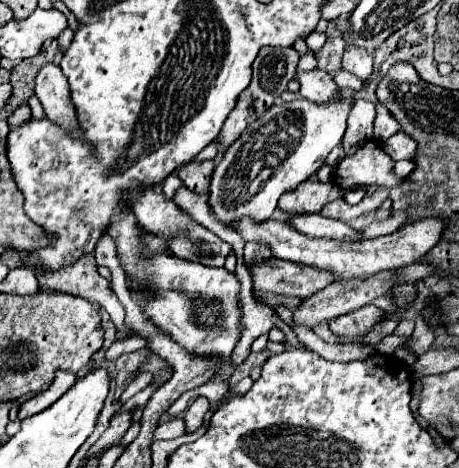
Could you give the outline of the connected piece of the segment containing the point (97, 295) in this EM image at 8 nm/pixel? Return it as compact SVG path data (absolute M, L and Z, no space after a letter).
M87 253L83 257L79 257L73 265L69 267L61 267L57 271L47 271L47 269L35 269L35 277L41 285L41 289L49 289L49 291L61 291L61 293L69 293L69 295L77 295L77 297L85 297L93 303L99 303L109 315L111 315L111 321L115 323L115 327L123 333L123 335L131 335L129 329L125 327L123 319L125 319L125 309L123 305L117 301L117 295L113 293L111 285L109 285L109 279L103 279L97 271L97 261L93 257L93 253Z

